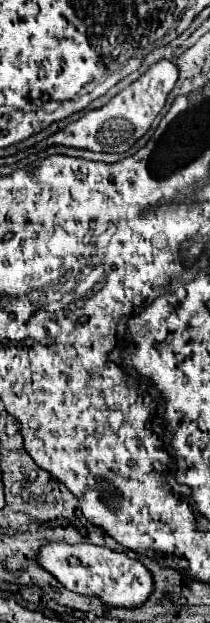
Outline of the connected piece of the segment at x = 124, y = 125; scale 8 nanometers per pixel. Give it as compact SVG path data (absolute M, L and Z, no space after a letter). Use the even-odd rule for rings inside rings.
M169 59L157 61L127 89L119 91L107 105L87 111L81 119L73 121L65 129L53 133L47 139L47 145L67 145L67 147L77 147L77 149L107 151L107 153L127 151L129 147L133 147L133 143L137 139L141 139L149 131L153 119L165 107L167 95L175 87L177 79L179 79L179 67L173 61L169 61Z

